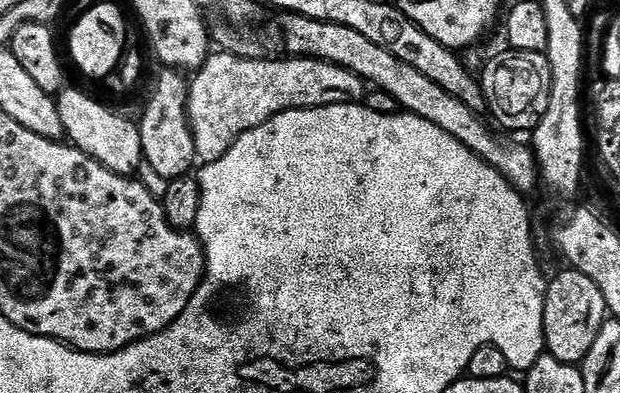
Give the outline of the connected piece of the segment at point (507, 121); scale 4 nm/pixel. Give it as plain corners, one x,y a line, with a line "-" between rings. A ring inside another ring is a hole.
509,48
503,49
503,51
503,54
496,55
495,58
483,68
482,74
480,73
482,97
486,100
486,110
488,111
489,117
493,119
495,123
498,121
499,124
503,126
503,128
501,127
503,131
526,130
526,132
533,132
540,124
540,120
544,120
544,112
548,112
548,100
552,100
552,68
550,67
550,62
546,59
545,54
541,54
540,52
520,52
519,50
511,50

